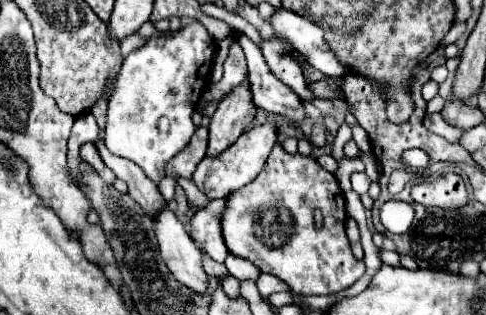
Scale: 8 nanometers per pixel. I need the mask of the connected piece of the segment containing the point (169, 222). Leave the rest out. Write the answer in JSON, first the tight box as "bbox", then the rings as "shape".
{"bbox":[151,207,207,293],"shape":[[[169,207],[157,219],[151,217],[151,221],[155,225],[161,259],[169,271],[185,287],[203,293],[207,289],[207,273],[201,267],[201,249],[193,243],[183,221]]]}

